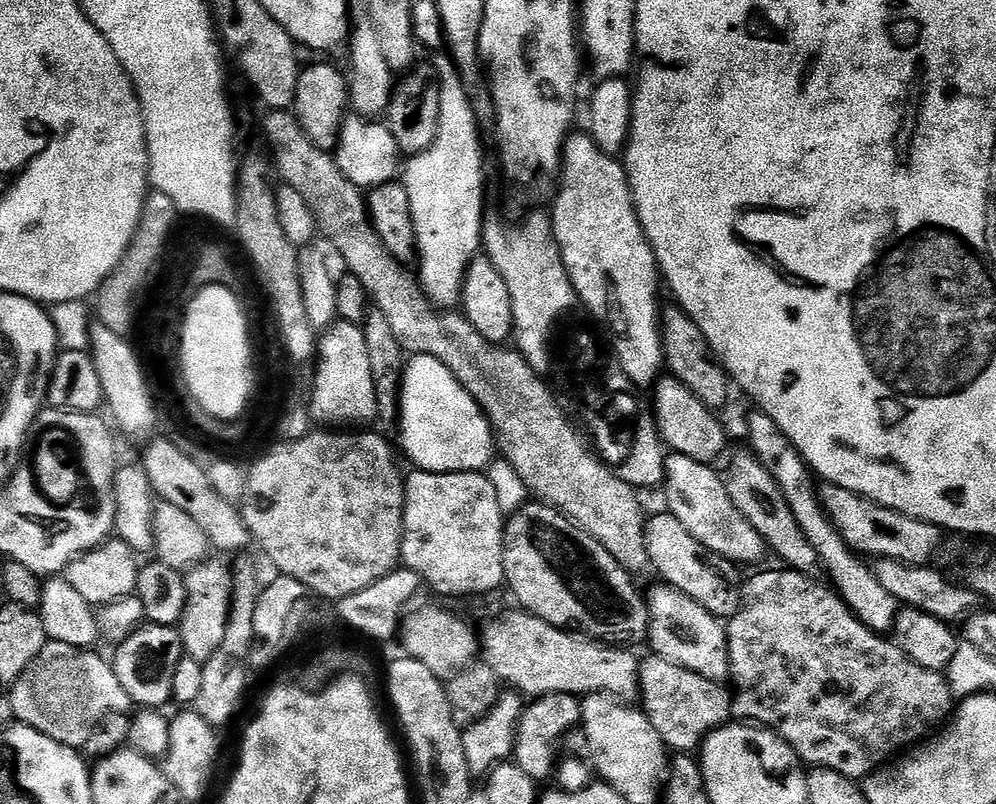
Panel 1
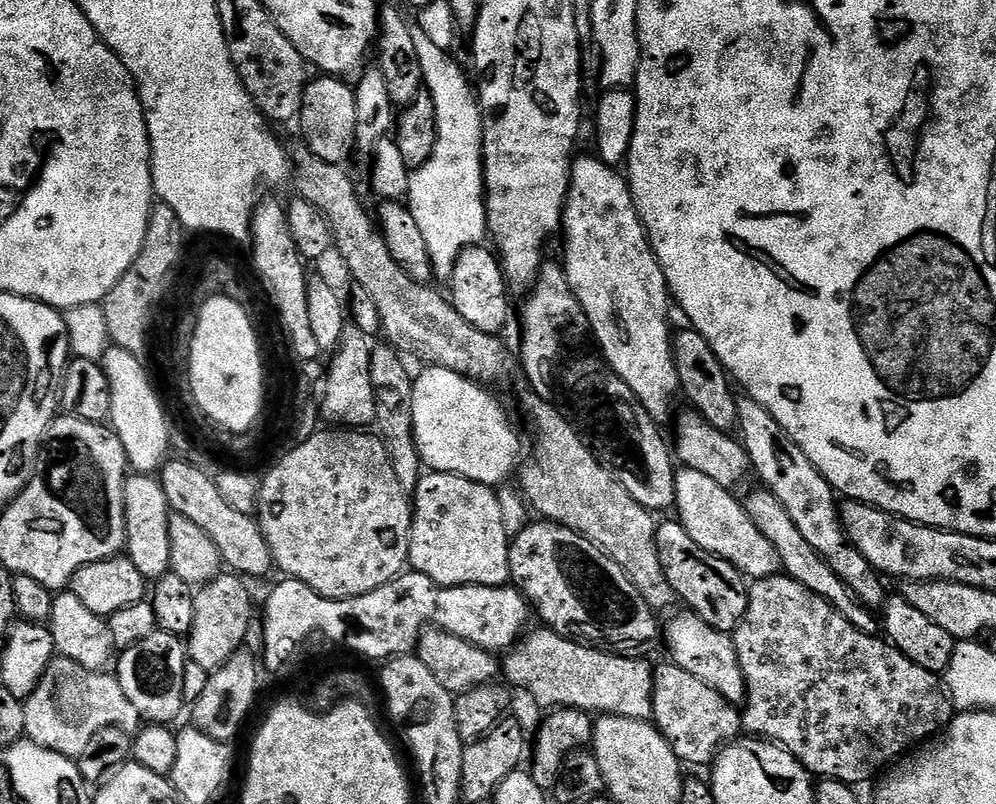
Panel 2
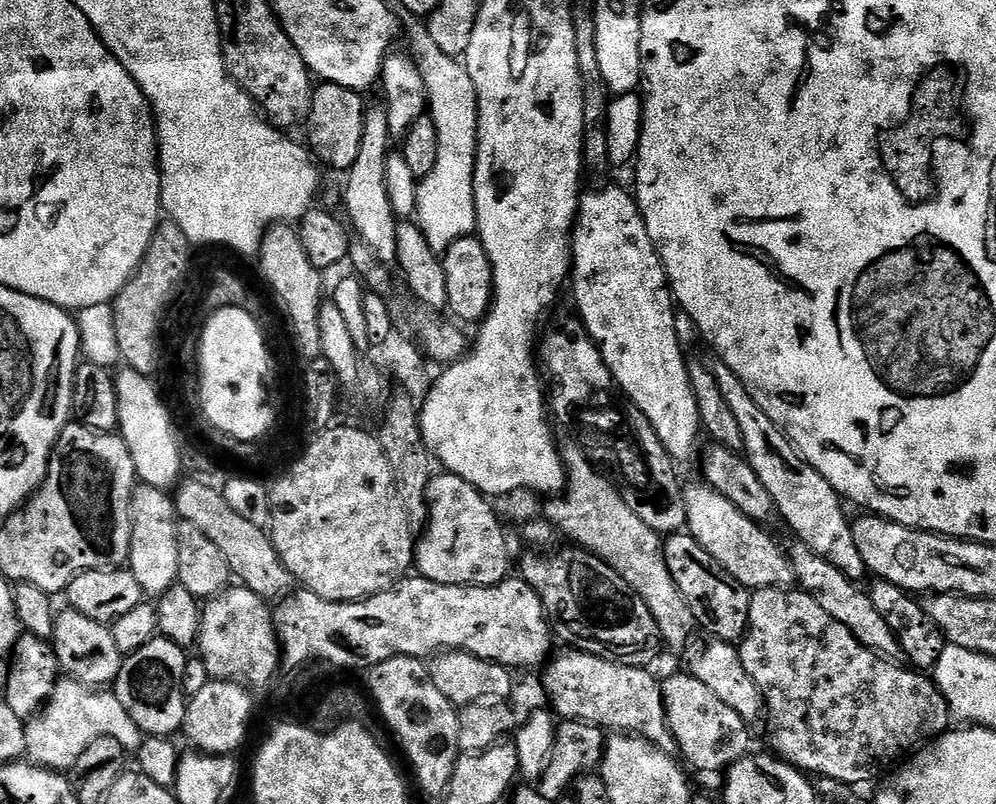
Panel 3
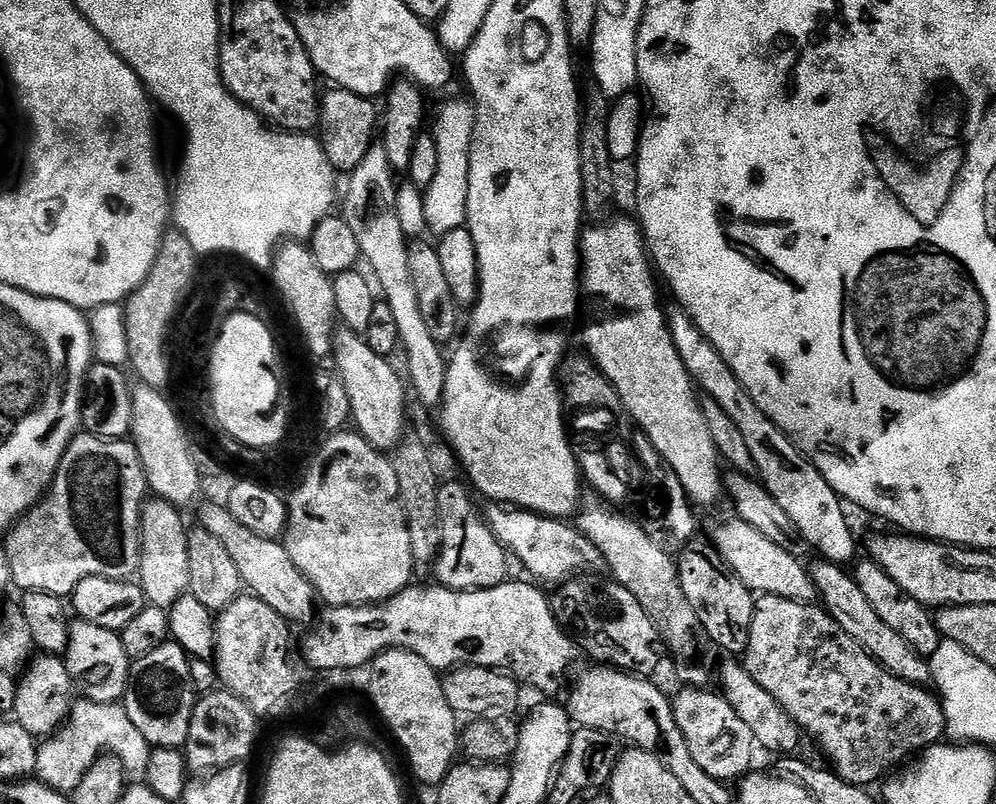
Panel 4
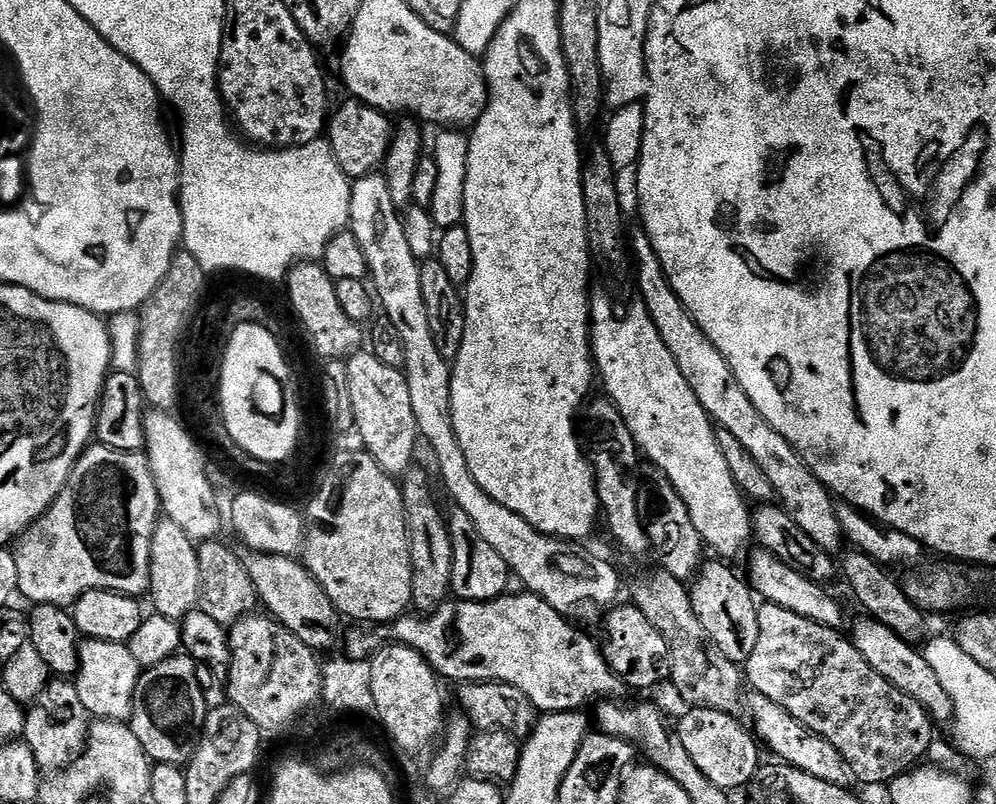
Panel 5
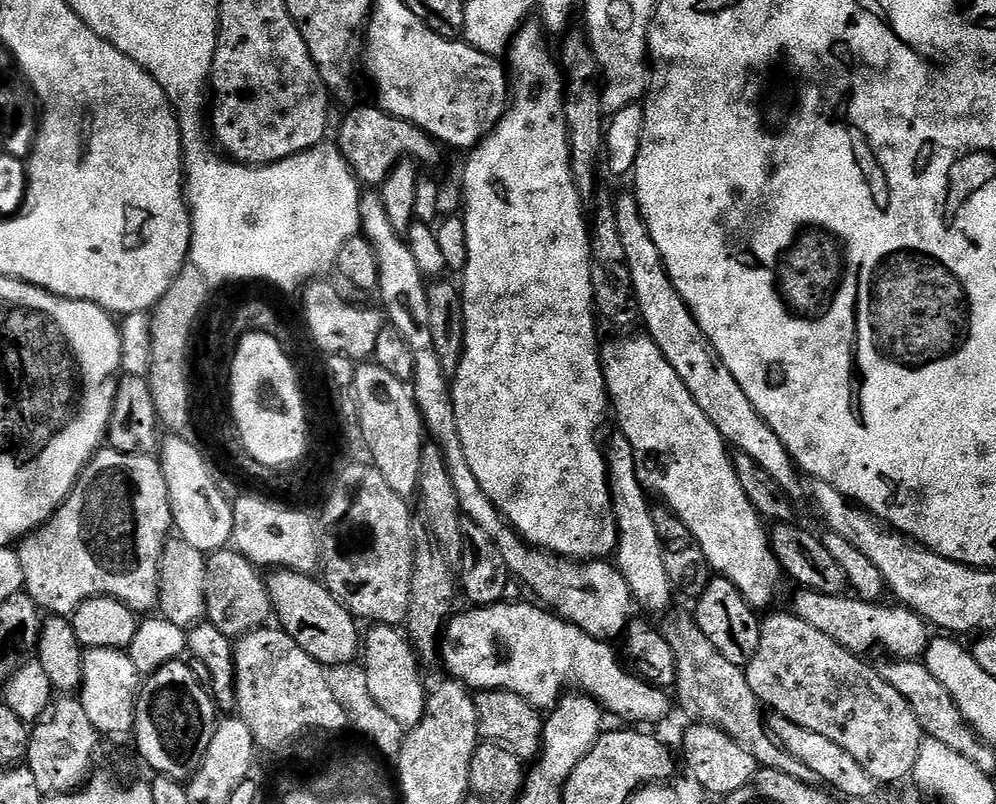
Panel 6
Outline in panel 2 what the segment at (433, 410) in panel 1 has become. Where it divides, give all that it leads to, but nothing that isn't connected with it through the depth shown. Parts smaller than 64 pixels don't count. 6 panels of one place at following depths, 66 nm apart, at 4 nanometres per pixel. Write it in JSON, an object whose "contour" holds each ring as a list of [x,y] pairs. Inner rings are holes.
{"contour":[[[424,370],[421,376],[417,375],[414,380],[414,438],[418,446],[418,454],[420,455],[423,467],[433,472],[449,472],[450,474],[458,474],[462,478],[470,478],[479,484],[487,484],[489,486],[500,486],[505,483],[504,480],[508,475],[517,471],[520,460],[520,436],[516,433],[516,428],[512,425],[512,420],[508,417],[508,412],[491,396],[489,389],[483,384],[478,384],[468,377],[458,374],[457,372],[441,372],[439,370]]]}

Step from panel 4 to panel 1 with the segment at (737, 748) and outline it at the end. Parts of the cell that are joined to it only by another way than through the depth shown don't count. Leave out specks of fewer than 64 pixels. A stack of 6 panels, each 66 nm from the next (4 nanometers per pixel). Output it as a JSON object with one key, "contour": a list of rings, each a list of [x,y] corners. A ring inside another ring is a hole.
{"contour":[[[649,655],[647,659],[640,660],[638,696],[641,701],[644,699],[643,712],[650,718],[654,730],[658,730],[665,749],[676,754],[695,753],[709,734],[733,719],[733,693],[723,683],[682,670],[682,666],[674,666],[659,656]]]}

